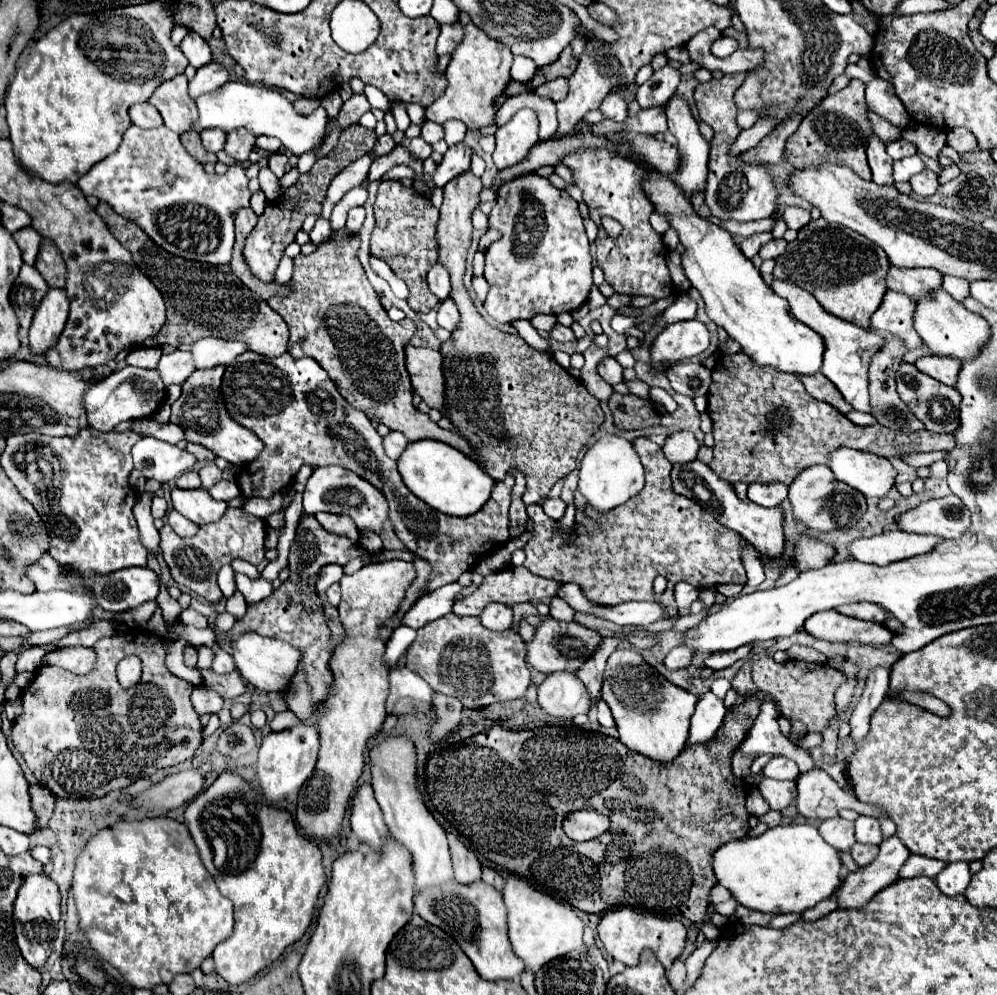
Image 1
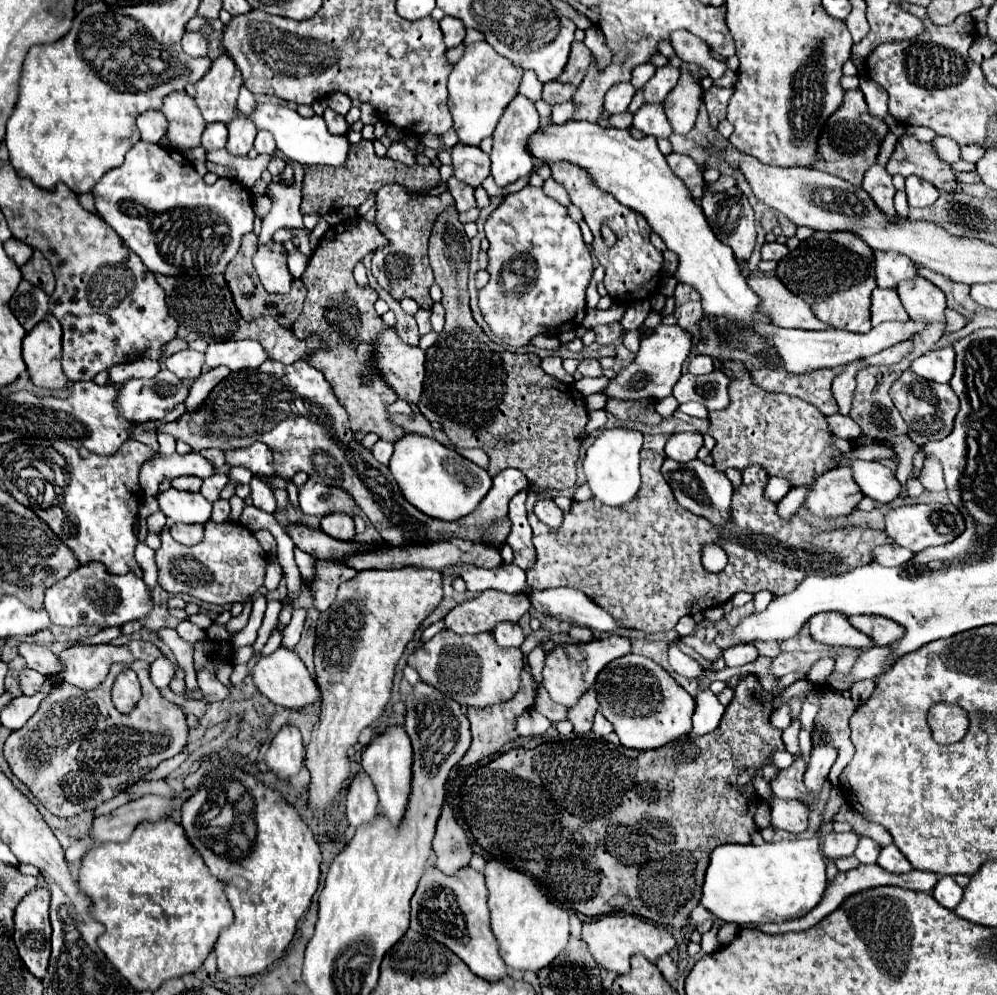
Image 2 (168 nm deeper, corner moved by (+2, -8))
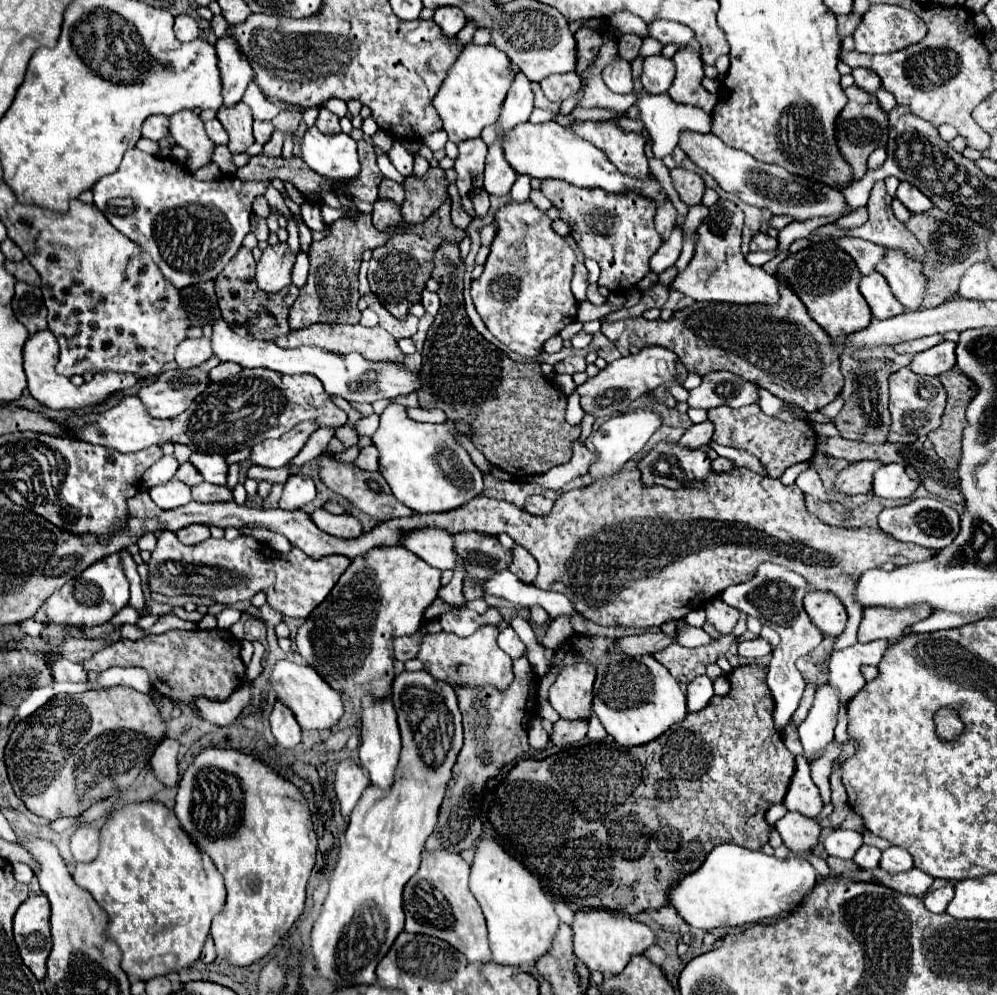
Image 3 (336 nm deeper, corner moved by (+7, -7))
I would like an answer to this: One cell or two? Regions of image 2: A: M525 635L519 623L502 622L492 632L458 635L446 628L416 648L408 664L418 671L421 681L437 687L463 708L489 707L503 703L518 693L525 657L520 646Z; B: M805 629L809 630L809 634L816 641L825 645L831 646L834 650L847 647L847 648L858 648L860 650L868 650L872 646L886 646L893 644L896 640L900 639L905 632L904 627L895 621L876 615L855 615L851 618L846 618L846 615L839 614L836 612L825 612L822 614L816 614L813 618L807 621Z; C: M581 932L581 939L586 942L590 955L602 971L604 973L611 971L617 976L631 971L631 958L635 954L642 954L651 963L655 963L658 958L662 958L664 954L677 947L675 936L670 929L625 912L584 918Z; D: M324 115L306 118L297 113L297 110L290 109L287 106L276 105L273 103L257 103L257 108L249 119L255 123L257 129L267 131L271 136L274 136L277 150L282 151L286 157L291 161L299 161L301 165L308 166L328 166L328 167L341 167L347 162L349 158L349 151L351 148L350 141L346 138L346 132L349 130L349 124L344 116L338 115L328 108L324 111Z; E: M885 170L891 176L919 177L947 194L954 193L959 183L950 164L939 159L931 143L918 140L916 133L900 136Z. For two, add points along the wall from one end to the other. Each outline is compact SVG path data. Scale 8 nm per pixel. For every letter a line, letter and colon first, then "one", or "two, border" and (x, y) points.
A: two, border (491, 632), (497, 644), (518, 648)
B: two, border (849, 618), (848, 621), (865, 634), (874, 645)
C: one
D: two, border (322, 116), (330, 132), (345, 136)
E: one

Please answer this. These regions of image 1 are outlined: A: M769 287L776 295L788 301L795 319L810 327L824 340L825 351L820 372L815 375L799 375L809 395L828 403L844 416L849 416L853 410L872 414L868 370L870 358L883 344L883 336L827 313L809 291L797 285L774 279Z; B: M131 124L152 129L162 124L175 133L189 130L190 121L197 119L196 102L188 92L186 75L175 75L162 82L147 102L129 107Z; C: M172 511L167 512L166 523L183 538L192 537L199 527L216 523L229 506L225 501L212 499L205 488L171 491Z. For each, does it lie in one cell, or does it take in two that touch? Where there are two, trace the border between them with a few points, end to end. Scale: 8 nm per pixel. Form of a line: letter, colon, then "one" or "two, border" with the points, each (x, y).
A: two, border (818, 372), (835, 387), (853, 409)
B: two, border (146, 102), (149, 102), (157, 110), (163, 123)
C: two, border (174, 510), (177, 510), (199, 526)

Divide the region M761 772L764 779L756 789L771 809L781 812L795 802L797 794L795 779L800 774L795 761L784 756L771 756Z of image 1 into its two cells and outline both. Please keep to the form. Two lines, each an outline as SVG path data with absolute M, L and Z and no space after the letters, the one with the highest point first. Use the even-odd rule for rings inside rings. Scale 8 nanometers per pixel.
M771 756L768 763L761 769L764 777L779 780L795 781L800 774L799 767L795 761L784 756Z
M764 777L758 785L759 793L767 801L771 809L781 812L795 802L797 794L796 782Z

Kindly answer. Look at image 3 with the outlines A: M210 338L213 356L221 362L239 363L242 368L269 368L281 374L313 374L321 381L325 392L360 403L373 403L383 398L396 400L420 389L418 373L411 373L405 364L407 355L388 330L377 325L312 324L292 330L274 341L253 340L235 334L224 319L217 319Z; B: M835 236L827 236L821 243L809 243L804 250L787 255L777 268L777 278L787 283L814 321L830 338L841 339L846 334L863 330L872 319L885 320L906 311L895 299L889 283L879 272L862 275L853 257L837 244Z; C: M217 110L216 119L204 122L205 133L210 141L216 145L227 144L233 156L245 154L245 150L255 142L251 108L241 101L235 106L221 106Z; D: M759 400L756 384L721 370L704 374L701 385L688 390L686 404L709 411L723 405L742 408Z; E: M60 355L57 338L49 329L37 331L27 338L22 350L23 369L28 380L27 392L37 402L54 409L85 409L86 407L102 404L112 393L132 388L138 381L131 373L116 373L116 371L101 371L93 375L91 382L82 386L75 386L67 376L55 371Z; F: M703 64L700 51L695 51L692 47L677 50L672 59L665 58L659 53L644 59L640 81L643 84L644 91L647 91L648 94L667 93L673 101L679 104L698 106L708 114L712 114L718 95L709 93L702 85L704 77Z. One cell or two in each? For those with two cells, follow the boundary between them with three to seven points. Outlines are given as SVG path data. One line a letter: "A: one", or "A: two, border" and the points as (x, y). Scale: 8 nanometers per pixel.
A: two, border (273, 343), (285, 348), (314, 345), (340, 354), (354, 351), (370, 361), (404, 363)
B: two, border (862, 275), (858, 281), (858, 290), (866, 301), (872, 318)
C: two, border (215, 119), (226, 132), (227, 144)
D: one
E: one
F: two, border (672, 59), (675, 72), (666, 92)

